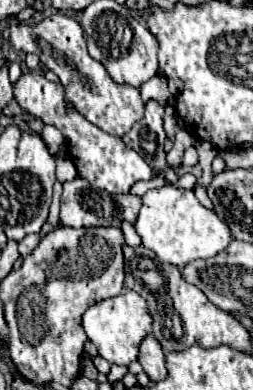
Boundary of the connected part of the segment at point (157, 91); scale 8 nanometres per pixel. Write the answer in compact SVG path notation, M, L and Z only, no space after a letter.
M160 74L160 76L154 76L154 78L148 80L148 82L144 82L144 84L140 86L140 94L142 94L144 102L150 100L150 98L170 102L170 98L172 98L172 94L168 92L168 86L166 86L166 78L164 78L162 74Z

